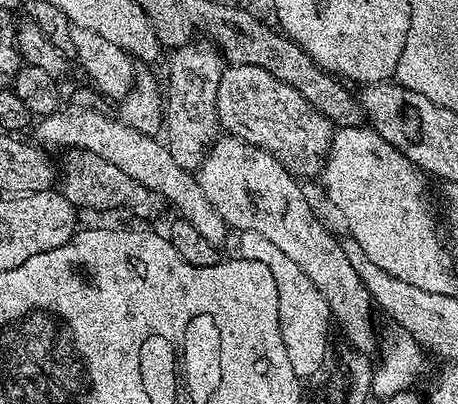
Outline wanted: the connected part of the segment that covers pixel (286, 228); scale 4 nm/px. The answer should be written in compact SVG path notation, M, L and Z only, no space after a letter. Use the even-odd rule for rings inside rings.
M225 134L217 138L212 146L208 148L199 171L195 172L197 181L202 185L202 193L206 193L210 205L218 209L222 221L227 223L229 228L237 232L249 231L250 233L262 233L266 241L272 242L310 281L314 281L314 289L322 293L322 297L328 306L329 316L340 326L340 331L345 335L347 346L363 353L372 353L378 347L378 334L376 335L376 323L372 320L374 304L362 277L354 273L354 265L350 265L350 257L346 257L344 244L338 238L335 239L326 228L320 224L320 219L316 216L316 211L312 208L312 203L308 200L306 192L300 188L301 180L293 175L275 155L269 151L263 151L260 147L254 147L235 139L233 135Z

